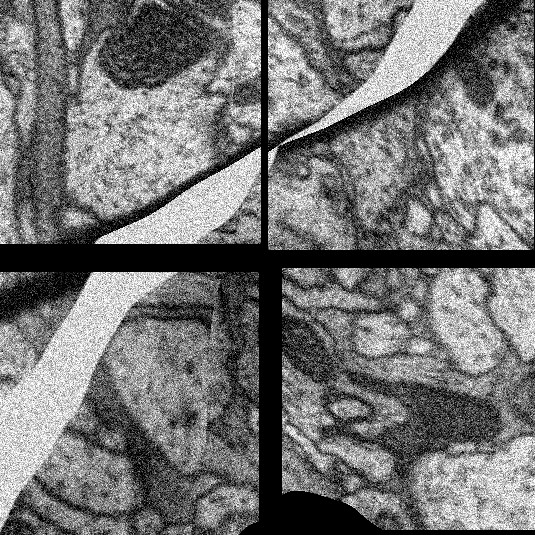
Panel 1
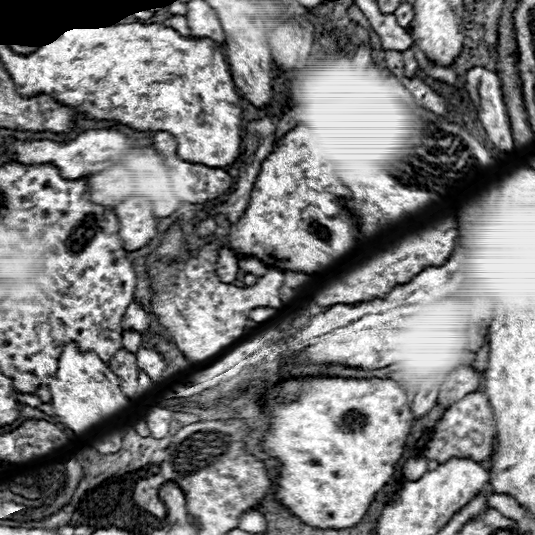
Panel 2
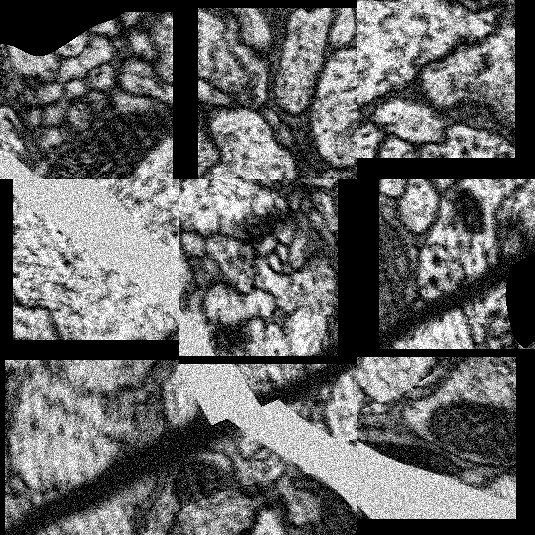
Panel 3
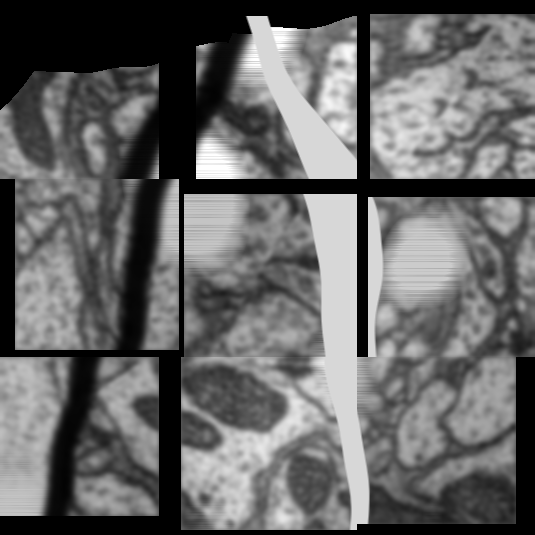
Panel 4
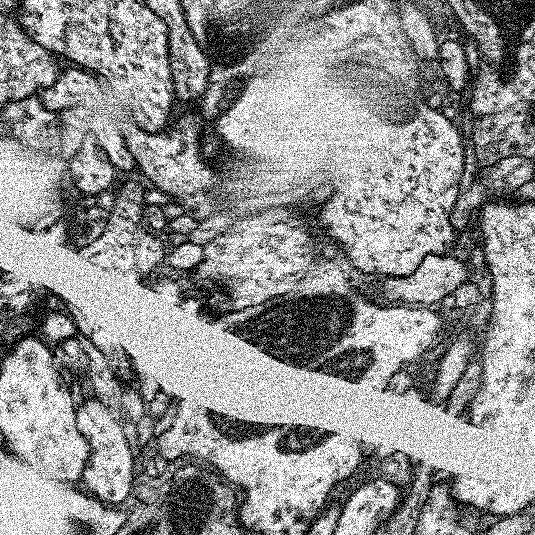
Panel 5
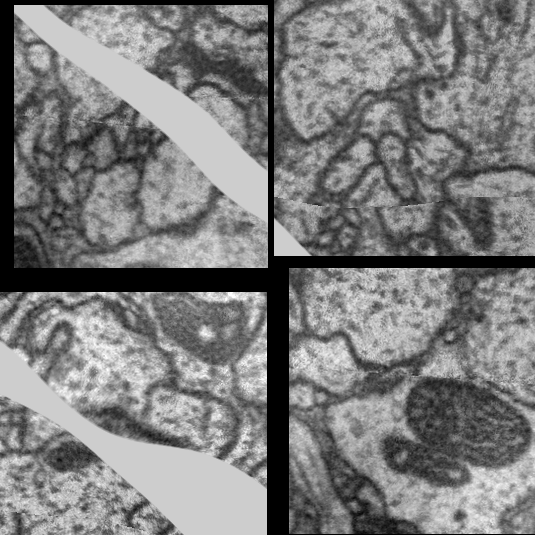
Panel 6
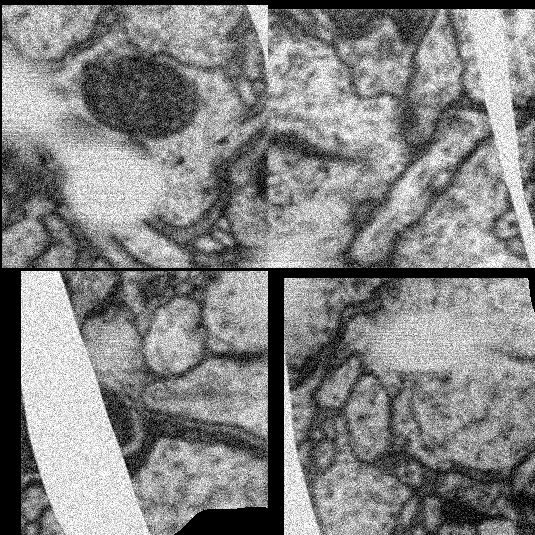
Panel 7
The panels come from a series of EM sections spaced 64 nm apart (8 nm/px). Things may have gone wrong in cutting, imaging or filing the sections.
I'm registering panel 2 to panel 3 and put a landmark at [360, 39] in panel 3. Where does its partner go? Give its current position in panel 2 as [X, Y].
[149, 59]

